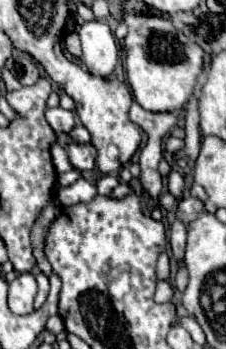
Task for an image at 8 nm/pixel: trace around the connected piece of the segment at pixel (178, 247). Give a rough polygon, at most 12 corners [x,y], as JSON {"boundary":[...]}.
{"boundary":[[181,221],[171,225],[169,245],[177,263],[185,257],[187,231]]}

